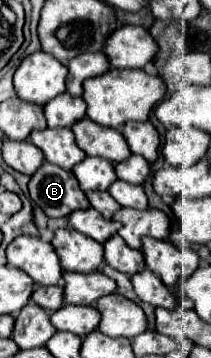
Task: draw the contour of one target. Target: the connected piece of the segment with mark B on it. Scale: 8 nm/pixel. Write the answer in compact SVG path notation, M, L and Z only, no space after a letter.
M43 162L29 182L31 200L49 216L63 218L75 210L89 208L87 196L81 192L73 172Z

